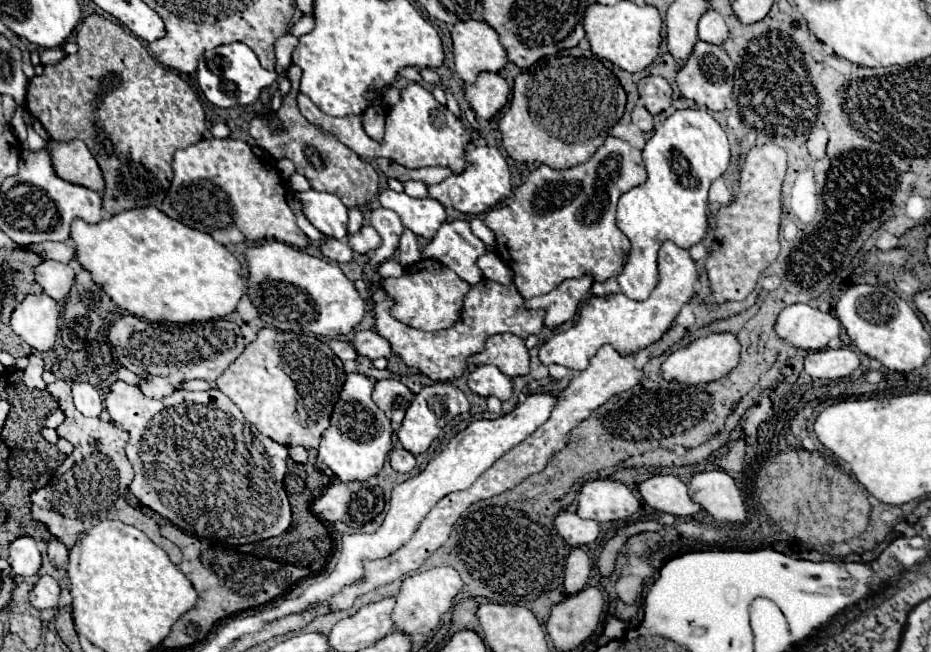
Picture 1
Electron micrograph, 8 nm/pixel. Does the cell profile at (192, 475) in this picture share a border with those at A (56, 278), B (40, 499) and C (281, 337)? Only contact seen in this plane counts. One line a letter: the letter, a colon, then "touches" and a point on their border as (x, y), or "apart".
A: apart
B: touches (125, 451)
C: touches (248, 419)

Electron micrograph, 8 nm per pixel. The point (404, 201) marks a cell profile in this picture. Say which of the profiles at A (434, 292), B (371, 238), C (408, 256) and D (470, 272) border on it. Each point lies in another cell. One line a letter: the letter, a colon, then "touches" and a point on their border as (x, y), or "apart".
A: apart
B: apart
C: touches (411, 231)
D: touches (438, 229)

